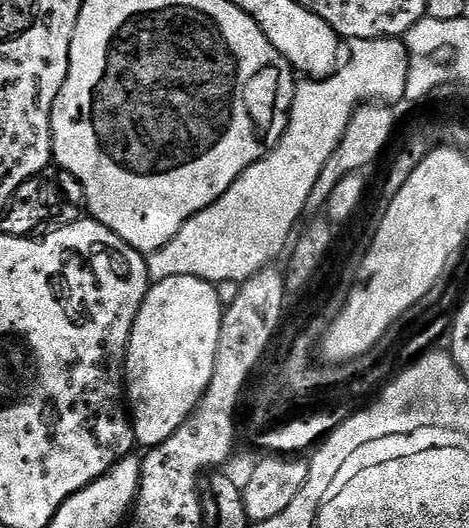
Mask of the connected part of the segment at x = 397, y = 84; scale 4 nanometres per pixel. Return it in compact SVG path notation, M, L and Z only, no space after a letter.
M373 37L363 41L351 40L347 45L350 46L347 49L345 46L344 60L331 77L306 79L303 80L303 85L301 82L295 88L290 108L290 122L286 124L286 130L278 146L264 159L252 163L252 167L245 169L234 180L232 187L224 191L224 195L217 197L210 206L192 219L188 219L184 227L180 227L180 231L164 247L146 257L151 282L173 277L199 277L202 281L211 283L219 283L218 281L241 283L267 268L273 262L270 261L273 257L278 257L281 253L283 256L296 226L303 220L302 213L307 212L308 195L312 195L312 187L316 187L316 179L320 179L324 163L328 163L332 151L336 151L358 107L373 101L395 103L394 101L406 97L410 56L406 50L405 40Z

